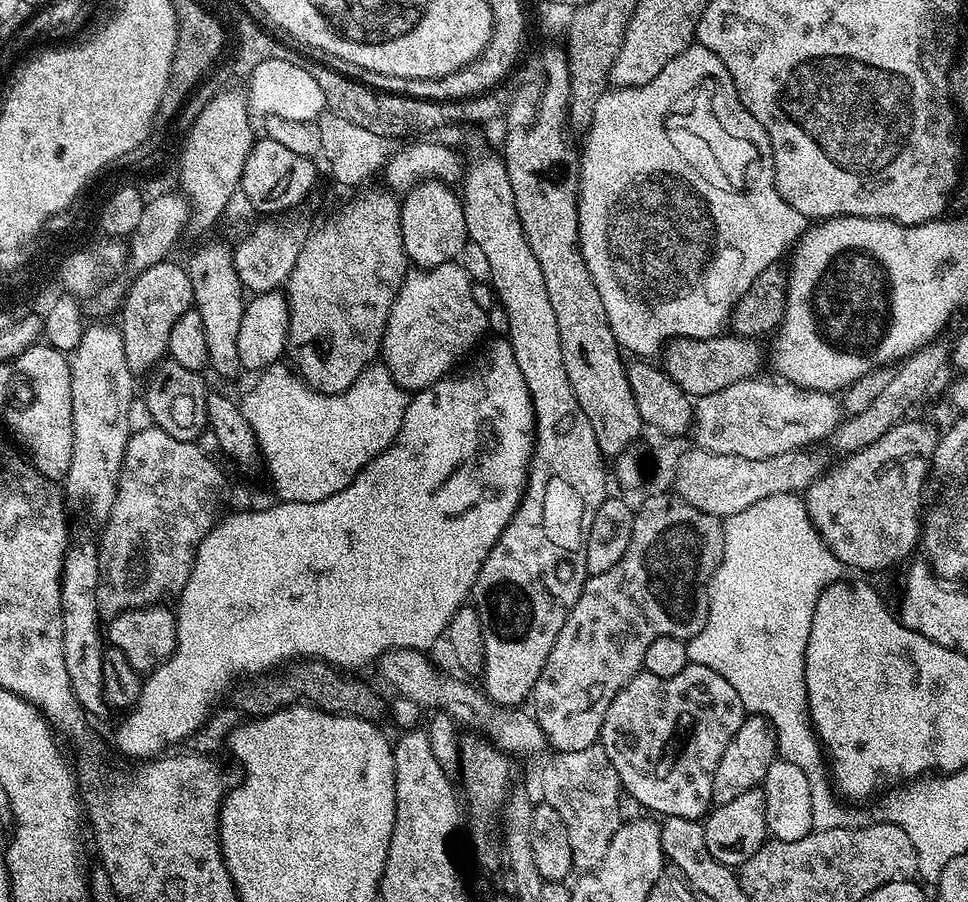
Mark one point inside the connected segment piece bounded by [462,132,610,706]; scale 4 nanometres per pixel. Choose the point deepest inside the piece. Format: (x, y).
(533, 575)

